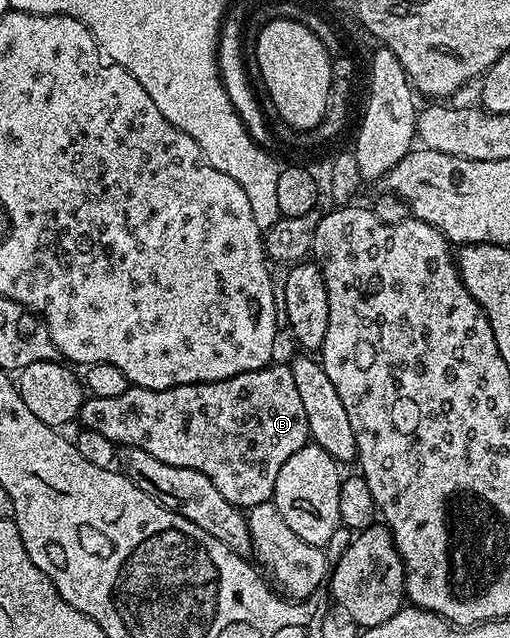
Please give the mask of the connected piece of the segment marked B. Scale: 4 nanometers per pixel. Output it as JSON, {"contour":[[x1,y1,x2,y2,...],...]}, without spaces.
{"contour":[[269,365,262,368,261,371,243,371,234,377,214,381,213,383,191,383,190,385,178,385,161,391,130,385,124,392,118,394,118,397,102,397,99,399,89,396,85,398,84,403,80,406,77,420,79,423,81,422,80,425,83,428,102,434,115,445,137,447,145,450,146,453,150,453,151,456,156,457,158,460,166,462,168,465,182,466,183,469,194,469,199,473,204,473,214,483,219,493,222,493,226,501,232,503,236,508,247,509,254,505,262,505,272,499,274,485,278,481,278,469,282,469,282,465,286,465,286,461,290,461,290,457,294,457,294,453,298,453,298,449,309,446,310,443,306,412,302,409,301,395,297,392,297,386,294,385,291,369,288,365,276,366]]}

